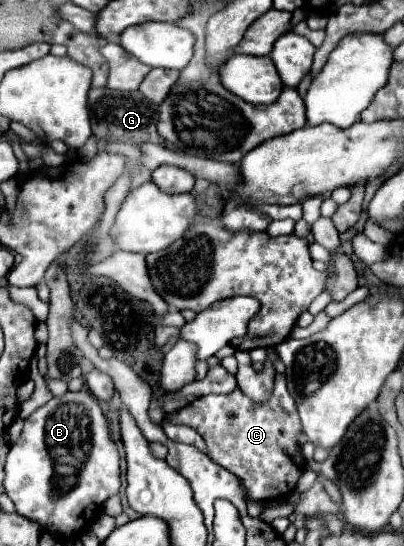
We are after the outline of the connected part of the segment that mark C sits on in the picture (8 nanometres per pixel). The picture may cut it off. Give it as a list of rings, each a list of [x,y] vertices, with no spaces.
[[[282,373],[274,377],[274,391],[264,403],[254,403],[238,387],[228,395],[204,395],[186,407],[166,415],[172,423],[196,429],[206,447],[208,457],[242,479],[252,501],[272,501],[290,495],[302,475],[304,457],[298,435],[302,433],[296,401],[288,393]]]

